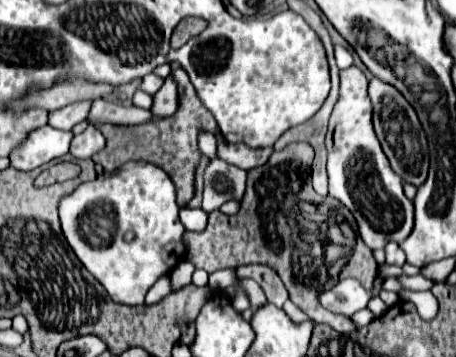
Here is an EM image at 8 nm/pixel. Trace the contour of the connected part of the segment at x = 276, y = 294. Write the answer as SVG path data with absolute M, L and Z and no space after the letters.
M248 264L248 266L236 268L236 274L240 278L252 278L252 280L256 280L262 286L268 302L274 304L274 306L278 306L278 308L282 308L282 294L288 294L288 292L286 292L280 276L270 266Z

